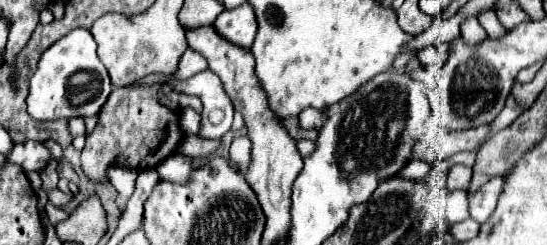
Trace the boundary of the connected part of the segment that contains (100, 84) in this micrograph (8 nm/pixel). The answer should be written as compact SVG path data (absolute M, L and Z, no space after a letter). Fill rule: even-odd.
M73 29L69 31L65 37L61 37L57 43L53 43L39 59L39 67L35 71L35 75L31 77L31 87L29 87L29 97L27 97L27 111L33 119L39 121L49 121L49 119L71 119L71 117L91 117L97 115L99 109L103 107L103 103L107 101L109 93L111 93L111 79L109 73L105 69L105 65L99 61L97 53L95 53L95 39L91 35L89 29ZM79 71L85 73L85 83L79 85L77 75Z

